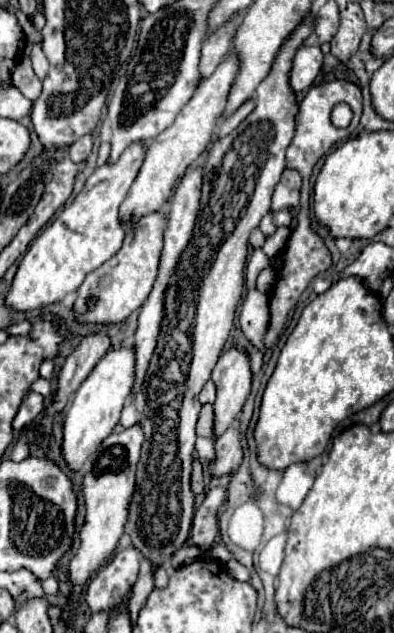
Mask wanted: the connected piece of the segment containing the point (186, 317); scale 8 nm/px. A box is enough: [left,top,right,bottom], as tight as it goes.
[126,18,312,566]

